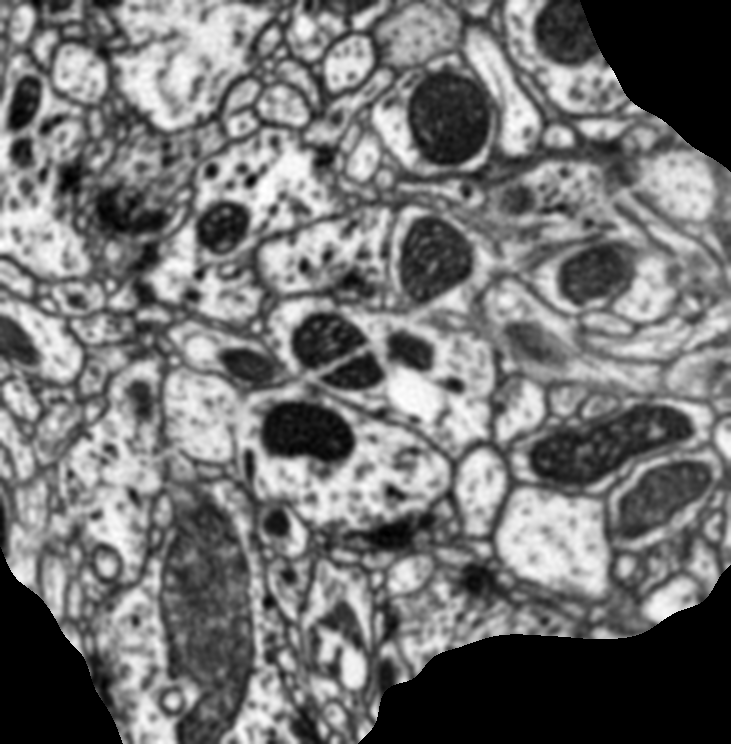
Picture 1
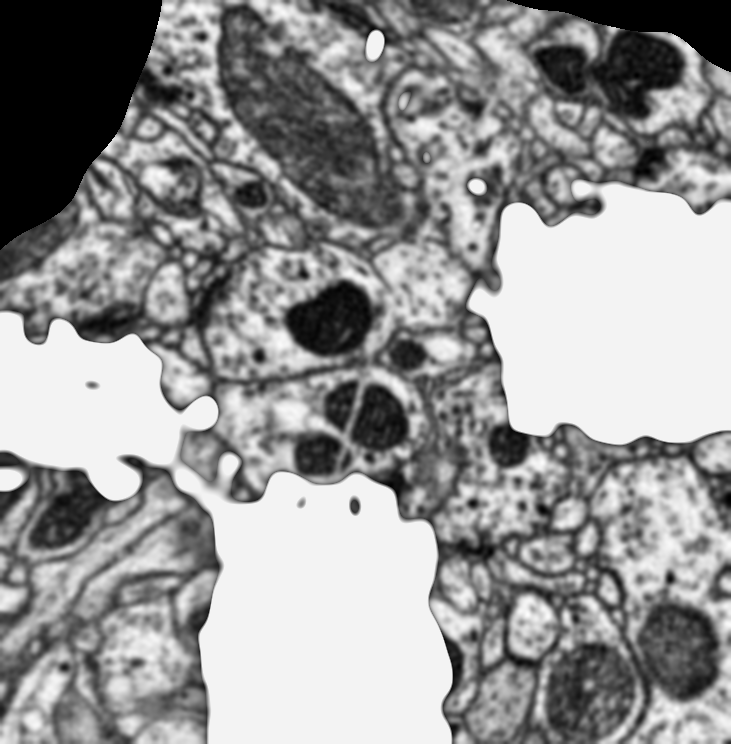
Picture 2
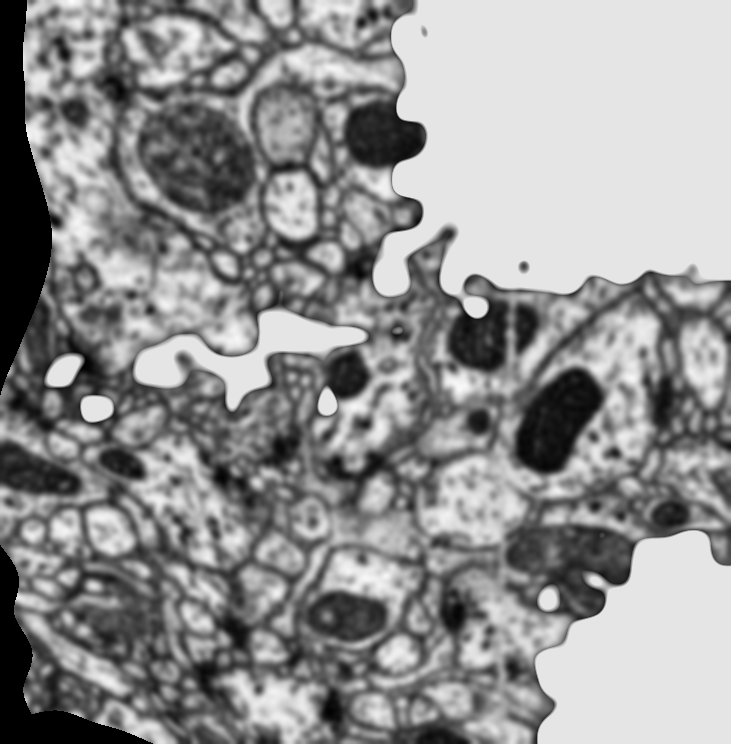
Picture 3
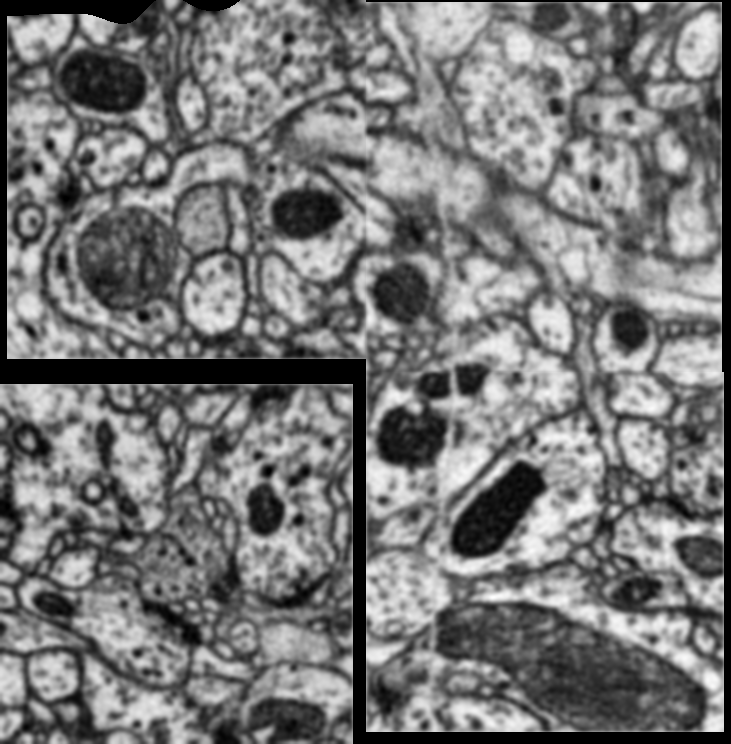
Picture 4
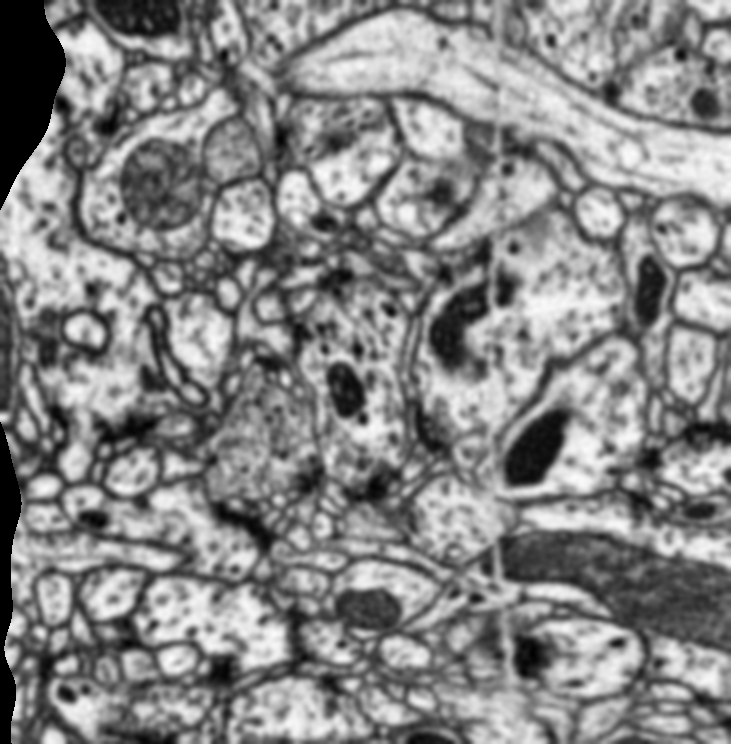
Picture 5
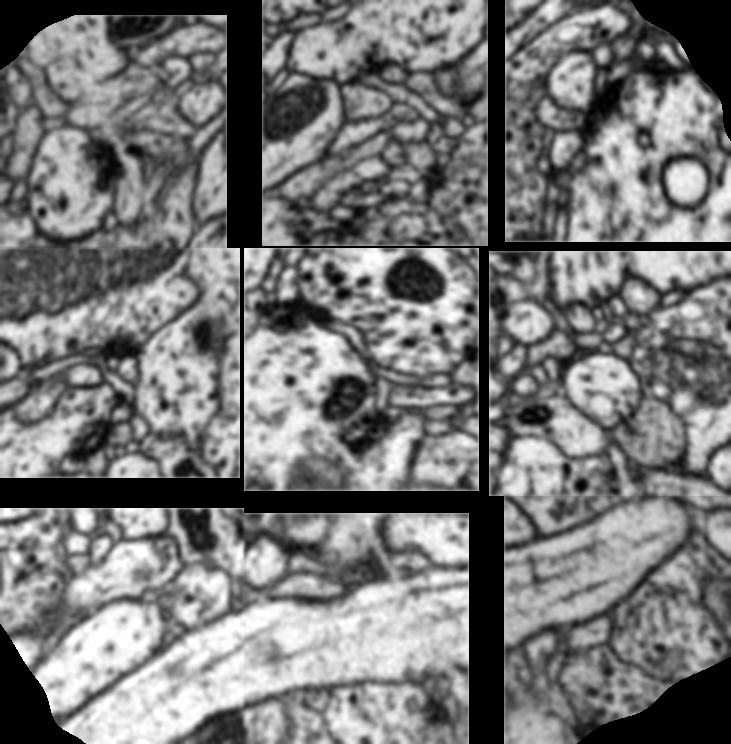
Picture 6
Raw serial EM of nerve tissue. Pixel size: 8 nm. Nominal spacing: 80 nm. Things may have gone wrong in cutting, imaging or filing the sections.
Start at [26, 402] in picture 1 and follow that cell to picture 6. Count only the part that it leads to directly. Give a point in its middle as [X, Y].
[201, 102]

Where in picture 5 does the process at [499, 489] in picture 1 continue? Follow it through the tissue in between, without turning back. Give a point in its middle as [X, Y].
[724, 304]

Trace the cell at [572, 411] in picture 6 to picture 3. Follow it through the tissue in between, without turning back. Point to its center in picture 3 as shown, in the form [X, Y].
[371, 217]

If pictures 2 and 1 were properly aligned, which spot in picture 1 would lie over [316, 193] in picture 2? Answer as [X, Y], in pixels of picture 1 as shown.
[235, 541]

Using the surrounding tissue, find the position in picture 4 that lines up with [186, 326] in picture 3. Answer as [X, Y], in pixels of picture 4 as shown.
[98, 465]

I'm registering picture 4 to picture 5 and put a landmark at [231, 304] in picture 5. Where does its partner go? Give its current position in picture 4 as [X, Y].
[171, 424]

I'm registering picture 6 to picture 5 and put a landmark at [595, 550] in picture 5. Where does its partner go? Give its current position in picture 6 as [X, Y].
[125, 278]

